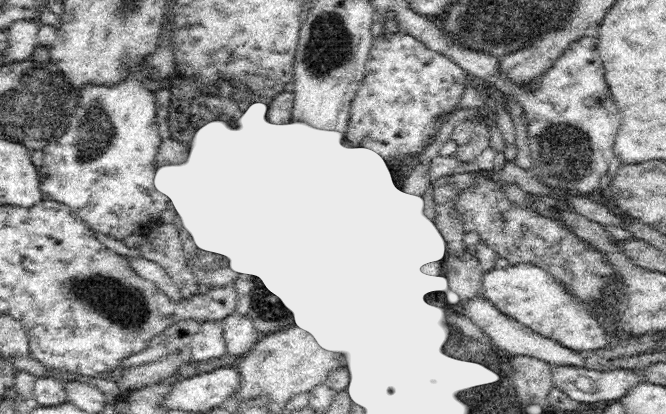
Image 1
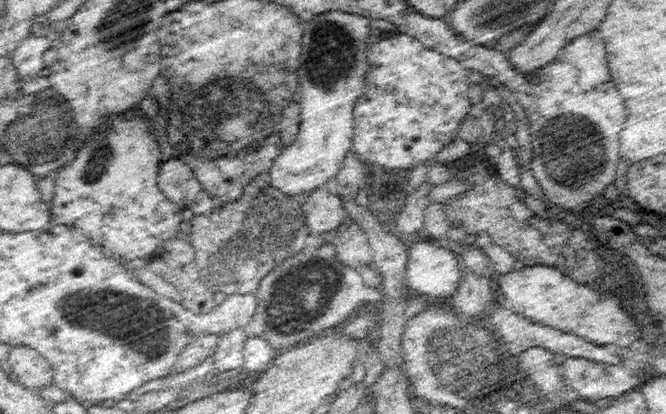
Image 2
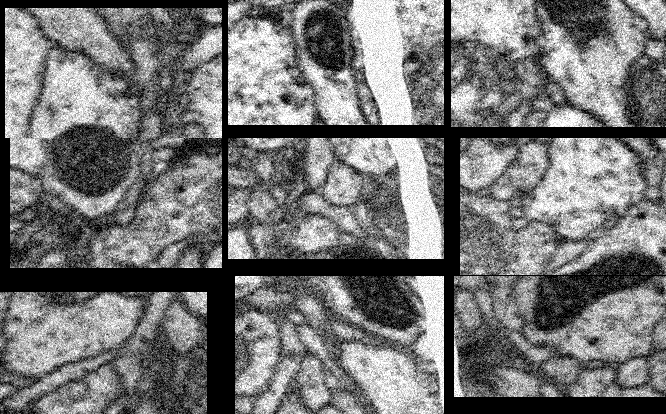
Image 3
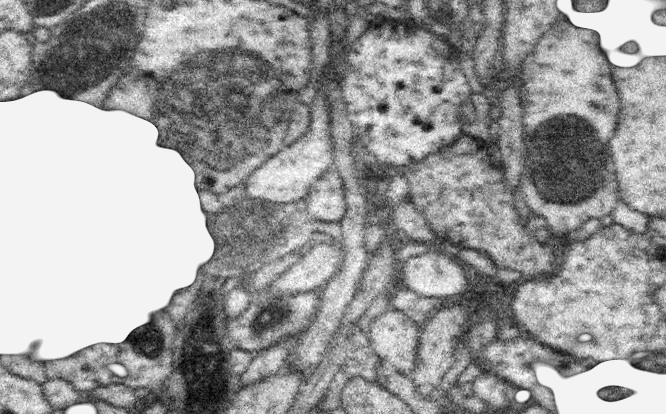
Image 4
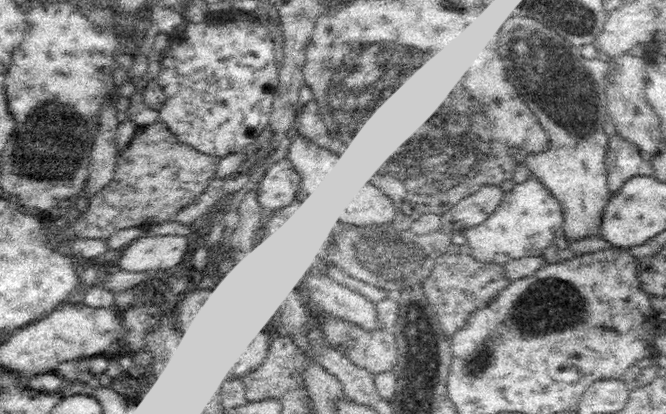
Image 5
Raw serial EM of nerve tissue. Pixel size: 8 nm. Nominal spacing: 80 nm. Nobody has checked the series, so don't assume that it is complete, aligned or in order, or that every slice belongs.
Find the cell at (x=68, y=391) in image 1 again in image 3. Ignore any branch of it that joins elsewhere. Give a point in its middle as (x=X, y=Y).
(x=590, y=383)

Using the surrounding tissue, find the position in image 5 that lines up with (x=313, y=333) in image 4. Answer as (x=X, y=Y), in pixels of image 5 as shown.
(x=315, y=349)

